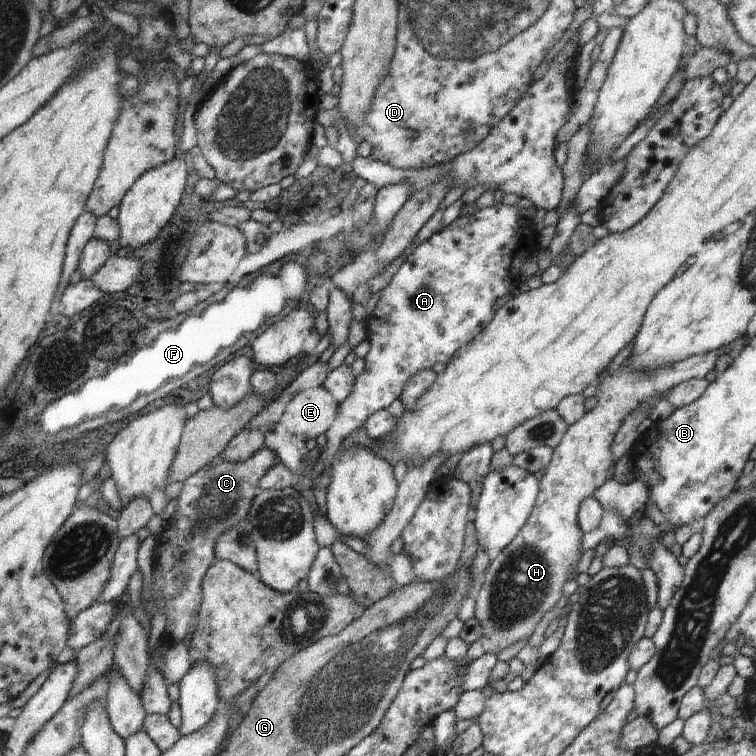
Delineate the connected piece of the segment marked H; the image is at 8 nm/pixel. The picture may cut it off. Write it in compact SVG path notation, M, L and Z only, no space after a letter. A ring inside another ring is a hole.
M716 349L705 355L694 355L690 358L672 363L656 369L652 373L637 373L627 364L622 366L605 380L596 384L598 392L596 398L598 404L591 410L586 411L584 416L573 425L570 425L565 432L560 444L553 449L551 461L546 467L545 473L539 480L539 491L532 512L528 515L527 521L520 529L520 532L508 543L489 564L484 574L484 583L480 588L477 597L474 617L481 626L482 636L469 644L465 659L469 664L485 654L498 654L508 646L514 646L520 640L528 640L538 622L546 612L554 610L554 606L563 596L564 583L572 579L570 574L577 572L577 564L583 554L583 532L577 521L577 514L580 503L593 494L606 481L614 476L615 465L613 464L612 443L617 433L621 420L640 403L654 403L662 399L661 394L668 389L675 387L681 382L690 379L704 379L710 370L714 369L720 357L721 349Z

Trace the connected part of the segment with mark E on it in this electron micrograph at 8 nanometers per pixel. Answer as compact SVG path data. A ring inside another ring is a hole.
M322 385L296 393L288 403L281 423L302 441L318 438L333 425L338 402Z

